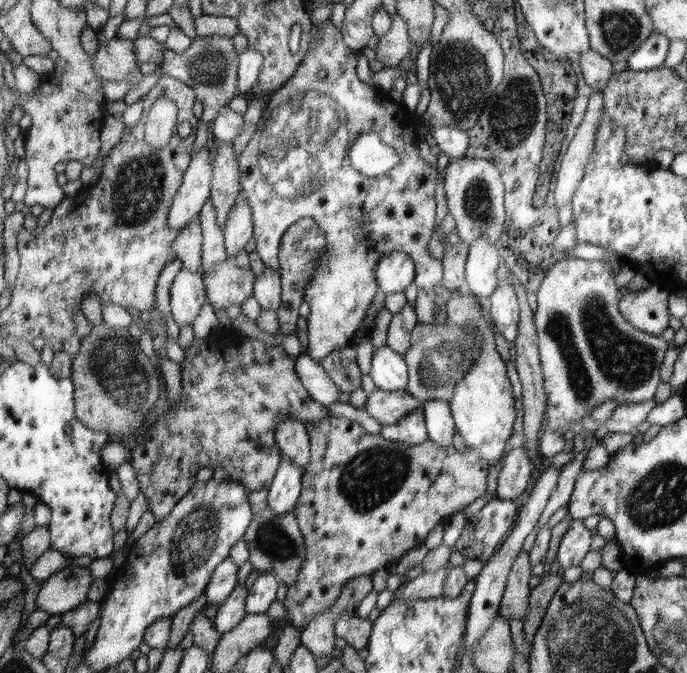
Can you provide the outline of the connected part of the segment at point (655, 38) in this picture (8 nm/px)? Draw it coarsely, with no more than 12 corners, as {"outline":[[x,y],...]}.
{"outline":[[652,33],[627,58],[628,69],[664,66],[670,41]]}

